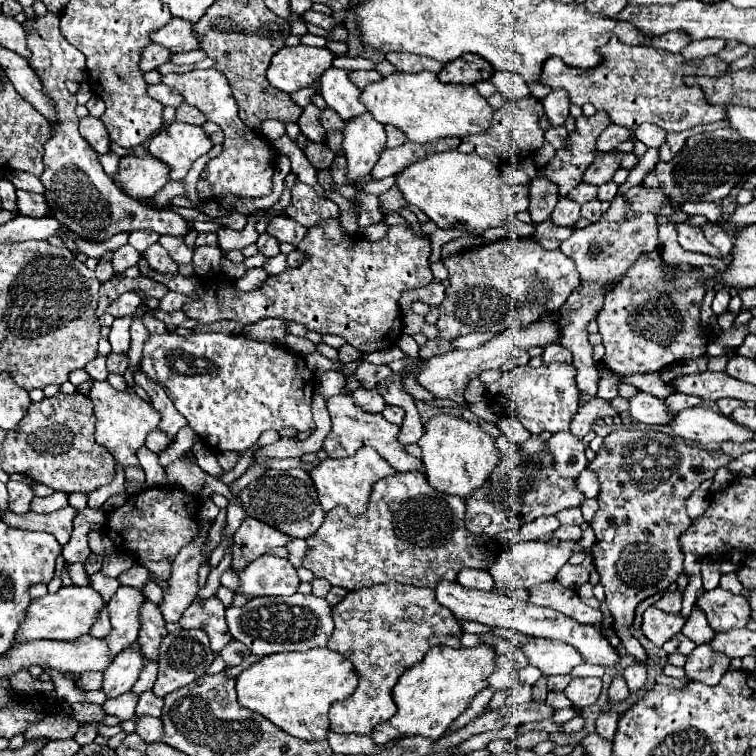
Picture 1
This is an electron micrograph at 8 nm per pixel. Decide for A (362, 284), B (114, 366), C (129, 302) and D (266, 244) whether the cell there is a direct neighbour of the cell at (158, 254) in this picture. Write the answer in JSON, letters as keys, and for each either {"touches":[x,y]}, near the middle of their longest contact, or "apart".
{"A":{"touches":[165,274]},"B":"apart","C":"apart","D":"apart"}

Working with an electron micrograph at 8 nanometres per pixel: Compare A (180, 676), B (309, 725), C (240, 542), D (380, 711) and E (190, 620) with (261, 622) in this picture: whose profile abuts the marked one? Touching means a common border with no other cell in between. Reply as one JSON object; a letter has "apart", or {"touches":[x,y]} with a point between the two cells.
{"A":"apart","B":{"touches":[293,650]},"C":"apart","D":{"touches":[333,626]},"E":{"touches":[227,623]}}

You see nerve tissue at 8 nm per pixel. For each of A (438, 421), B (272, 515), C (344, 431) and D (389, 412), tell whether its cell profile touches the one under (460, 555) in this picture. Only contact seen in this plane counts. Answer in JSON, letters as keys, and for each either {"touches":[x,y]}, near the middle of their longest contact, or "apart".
{"A":{"touches":[440,491]},"B":{"touches":[318,527]},"C":{"touches":[410,470]},"D":"apart"}

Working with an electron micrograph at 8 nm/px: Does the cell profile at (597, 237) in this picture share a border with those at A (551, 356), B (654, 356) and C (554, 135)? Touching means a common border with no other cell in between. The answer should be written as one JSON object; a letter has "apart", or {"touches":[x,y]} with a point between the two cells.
{"A":{"touches":[568,351]},"B":{"touches":[634,262]},"C":"apart"}

